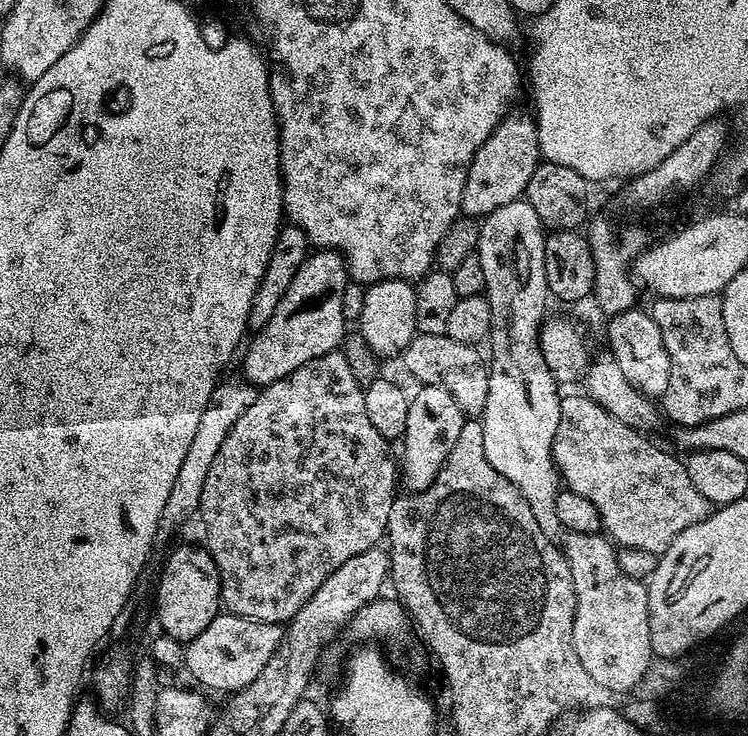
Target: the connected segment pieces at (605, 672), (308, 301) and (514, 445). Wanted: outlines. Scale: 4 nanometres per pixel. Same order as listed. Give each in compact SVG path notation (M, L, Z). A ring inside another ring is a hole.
M599 531L569 532L563 540L562 551L574 582L576 604L572 633L579 661L600 688L612 694L629 693L639 684L654 659L647 585L624 573L615 545Z
M331 250L313 251L308 259L302 262L298 274L294 274L294 282L288 284L287 290L282 294L282 302L278 302L270 322L266 322L266 326L262 326L262 330L251 337L252 341L247 341L248 349L247 344L243 349L243 379L257 386L272 384L278 378L286 378L286 374L298 370L298 366L306 366L306 362L322 358L322 354L337 351L346 336L346 321L342 316L342 294L349 281L348 263L340 253Z
M523 198L510 202L498 210L494 210L489 216L483 217L480 225L480 246L478 255L482 262L482 274L486 274L484 292L490 302L490 326L492 327L492 335L490 337L490 345L492 344L492 360L490 356L488 393L486 394L486 406L482 413L482 423L484 425L484 429L482 430L482 446L486 446L486 460L490 462L490 466L494 466L494 470L498 470L498 474L502 474L502 478L509 480L511 484L524 495L526 502L530 506L530 510L534 510L534 518L538 518L538 526L542 526L542 530L548 536L556 538L559 537L562 532L558 522L557 511L555 510L555 499L558 498L562 489L562 481L559 472L556 471L556 464L552 461L552 443L554 442L554 434L558 430L562 392L556 389L559 388L558 382L554 378L550 366L546 366L546 358L542 358L542 350L540 349L540 326L546 319L546 313L544 313L544 311L548 308L548 300L550 301L548 283L546 282L546 262L544 261L545 239L546 229L544 225L540 223L538 214L534 214L534 206L530 206L527 200Z

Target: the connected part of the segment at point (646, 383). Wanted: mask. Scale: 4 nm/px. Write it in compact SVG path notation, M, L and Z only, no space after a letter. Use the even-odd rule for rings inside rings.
M637 306L622 314L611 317L608 323L607 351L616 359L622 374L626 374L643 396L649 398L663 397L666 382L670 382L672 363L666 350L666 342L662 342L662 330L658 330L658 322L654 322L651 311Z

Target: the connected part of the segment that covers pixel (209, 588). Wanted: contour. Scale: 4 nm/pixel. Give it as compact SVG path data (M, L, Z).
M184 544L181 548L174 549L160 572L160 581L156 584L156 620L160 623L159 631L172 639L187 642L198 638L198 634L202 634L202 630L206 630L206 626L210 626L210 622L214 622L221 611L218 566L214 566L214 558L207 548Z

